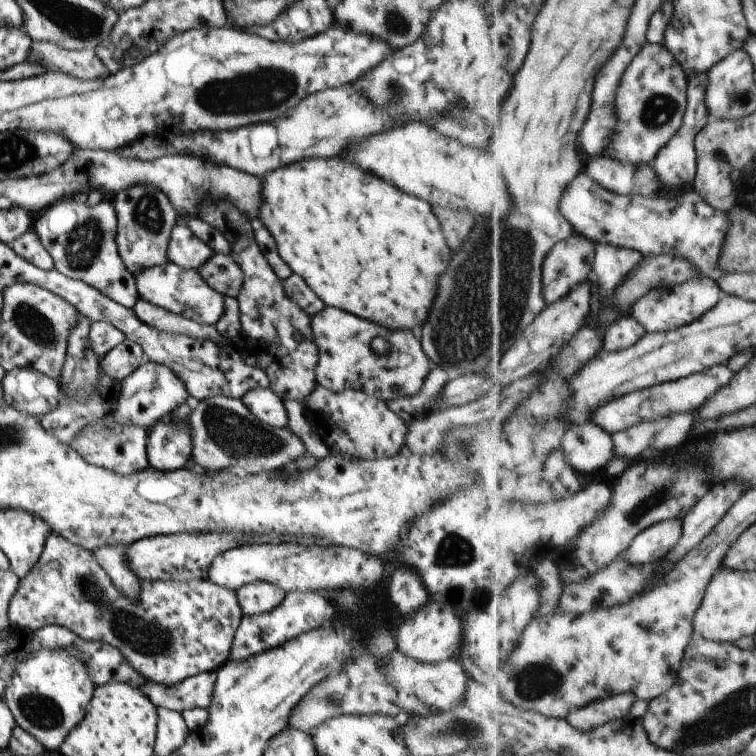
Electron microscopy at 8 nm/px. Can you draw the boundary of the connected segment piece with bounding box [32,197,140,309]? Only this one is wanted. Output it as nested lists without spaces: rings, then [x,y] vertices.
[[[63,197],[40,212],[32,230],[44,242],[56,271],[83,281],[125,308],[133,309],[140,300],[134,274],[126,269],[118,253],[117,213],[110,199],[104,198],[95,206],[89,206],[72,197]]]

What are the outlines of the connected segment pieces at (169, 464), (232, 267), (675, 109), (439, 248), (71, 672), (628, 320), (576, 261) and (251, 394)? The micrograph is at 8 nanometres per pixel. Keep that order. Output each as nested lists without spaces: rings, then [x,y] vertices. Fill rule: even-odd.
[[[187,418],[182,420],[181,428],[160,420],[148,434],[146,451],[150,469],[168,473],[192,464]]]
[[[216,254],[197,269],[198,274],[210,289],[221,296],[236,299],[242,289],[243,273],[228,254]]]
[[[648,44],[636,62],[628,68],[617,96],[617,130],[606,154],[611,158],[635,166],[653,165],[660,152],[679,134],[689,106],[690,78],[680,62],[668,51],[665,44]]]
[[[308,158],[308,160],[300,160],[300,162],[294,162],[294,164],[282,166],[274,172],[264,174],[261,186],[262,204],[260,204],[257,213],[258,225],[265,227],[272,236],[278,255],[291,269],[291,272],[300,276],[306,282],[306,285],[324,302],[326,307],[340,308],[362,319],[383,325],[388,329],[416,328],[422,320],[426,320],[428,308],[432,306],[432,300],[436,296],[436,280],[446,270],[448,258],[450,258],[450,248],[448,248],[448,244],[442,236],[440,224],[438,224],[438,220],[436,220],[436,216],[434,216],[428,202],[402,192],[400,188],[392,186],[390,182],[378,178],[372,172],[362,170],[360,166],[356,166],[356,164],[352,164],[344,158]]]
[[[38,649],[30,652],[24,662],[16,666],[2,700],[12,712],[17,726],[36,738],[46,752],[56,753],[69,732],[84,719],[95,688],[86,664],[78,655],[65,649]]]
[[[633,315],[623,317],[610,326],[605,348],[612,353],[623,349],[630,349],[647,333],[645,326],[642,326]]]
[[[577,234],[560,242],[547,257],[543,269],[544,295],[548,305],[556,305],[556,302],[566,299],[577,287],[588,283],[595,275],[596,260],[597,243],[586,235]]]
[[[270,388],[250,390],[240,400],[254,416],[270,427],[286,429],[289,419],[283,399]]]

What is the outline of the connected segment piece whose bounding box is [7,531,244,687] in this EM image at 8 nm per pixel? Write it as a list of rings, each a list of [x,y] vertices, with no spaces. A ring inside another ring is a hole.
[[[52,531],[46,538],[43,552],[39,557],[39,562],[36,562],[32,571],[25,578],[19,580],[19,586],[16,593],[9,599],[7,620],[10,624],[10,628],[20,629],[25,634],[29,634],[49,625],[57,625],[70,630],[73,634],[76,634],[83,640],[105,643],[106,645],[120,650],[122,657],[128,662],[129,666],[132,666],[133,670],[136,670],[136,673],[139,673],[148,681],[163,685],[164,687],[179,685],[180,682],[186,681],[188,678],[204,672],[217,672],[229,660],[236,630],[244,616],[240,604],[237,602],[237,595],[234,590],[213,584],[208,578],[184,581],[179,579],[140,581],[139,588],[140,593],[138,599],[132,600],[129,597],[126,597],[120,590],[116,589],[116,586],[114,586],[112,580],[108,577],[108,574],[106,574],[100,567],[100,564],[94,559],[92,551],[85,550],[82,546],[77,546],[75,543],[69,542],[66,538],[63,538],[55,531]]]

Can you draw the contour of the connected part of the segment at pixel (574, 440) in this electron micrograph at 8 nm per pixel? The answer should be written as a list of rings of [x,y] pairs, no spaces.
[[[592,421],[570,426],[563,446],[572,467],[586,474],[606,469],[617,458],[614,435]]]

